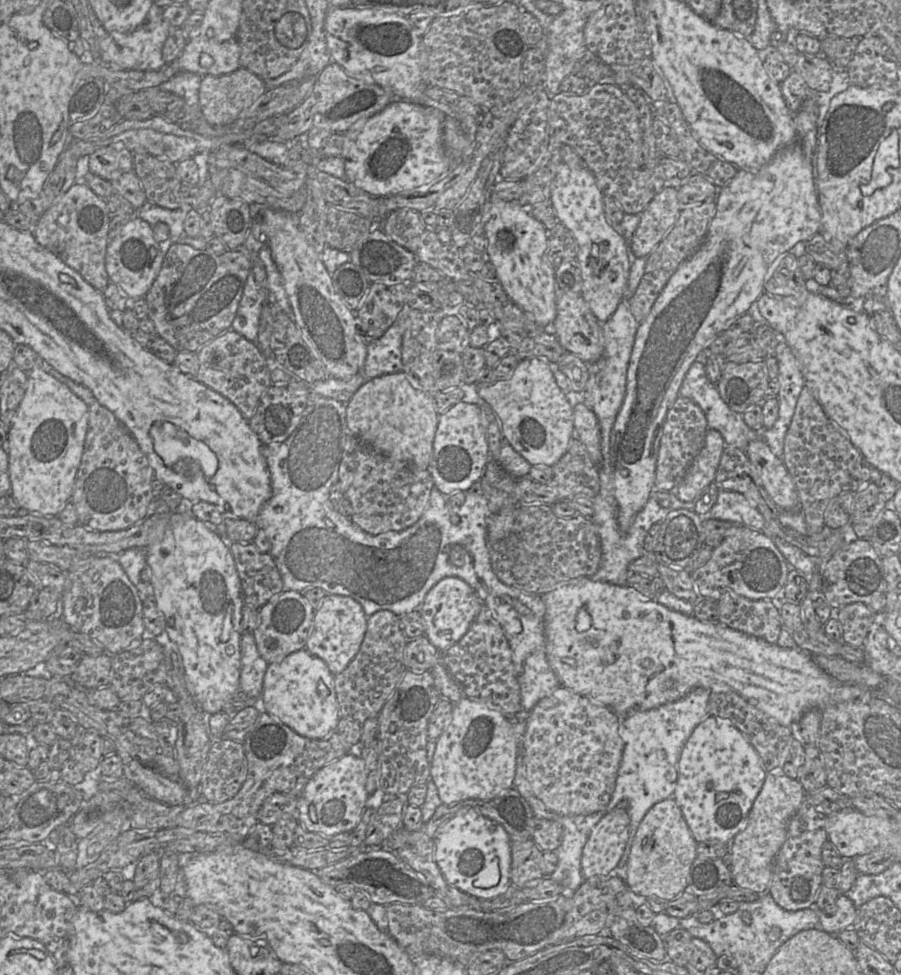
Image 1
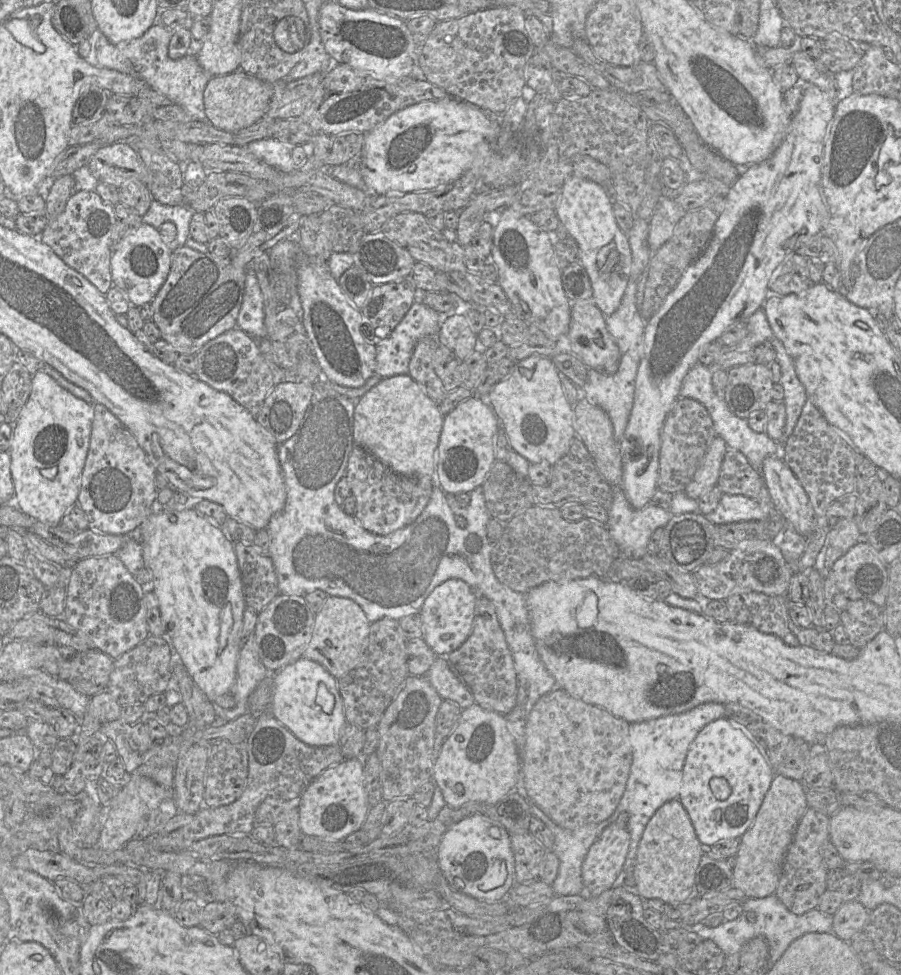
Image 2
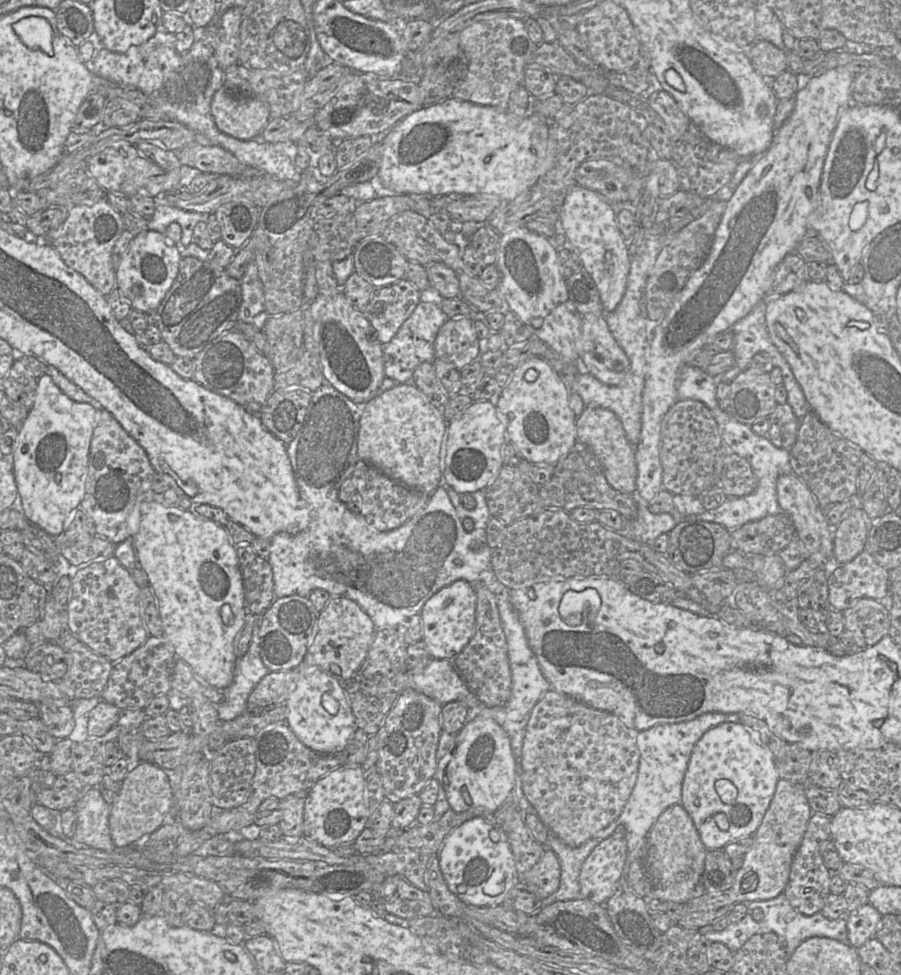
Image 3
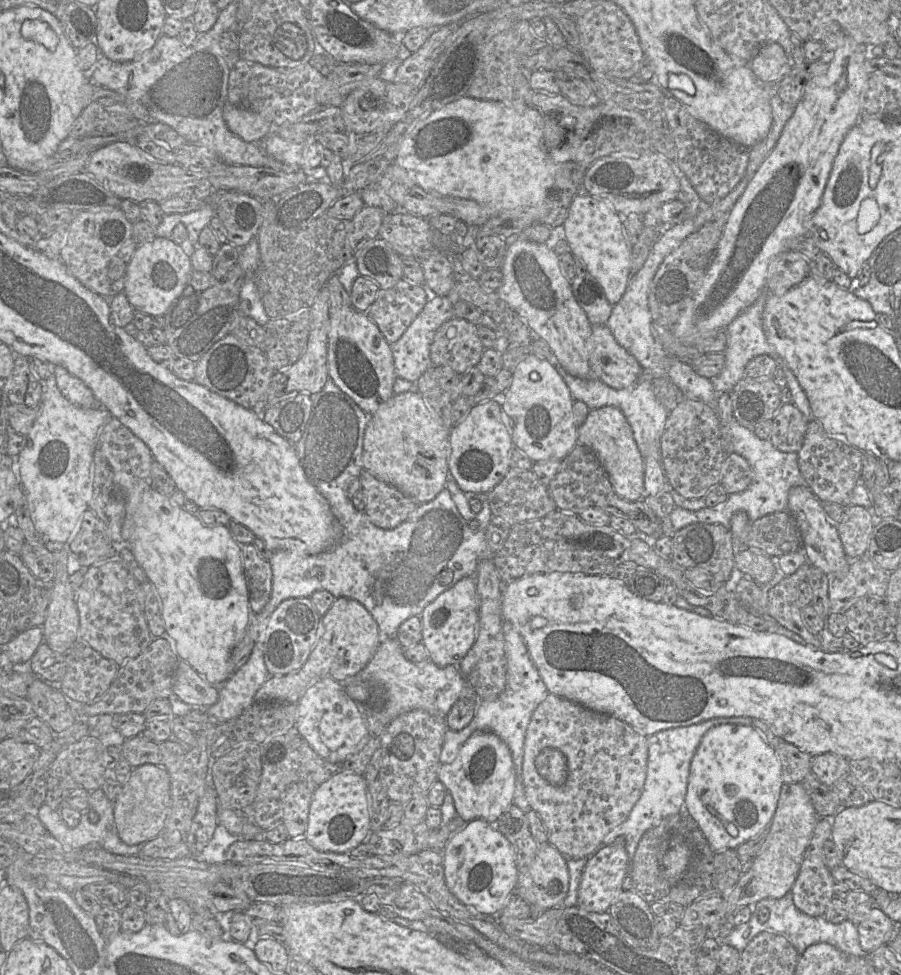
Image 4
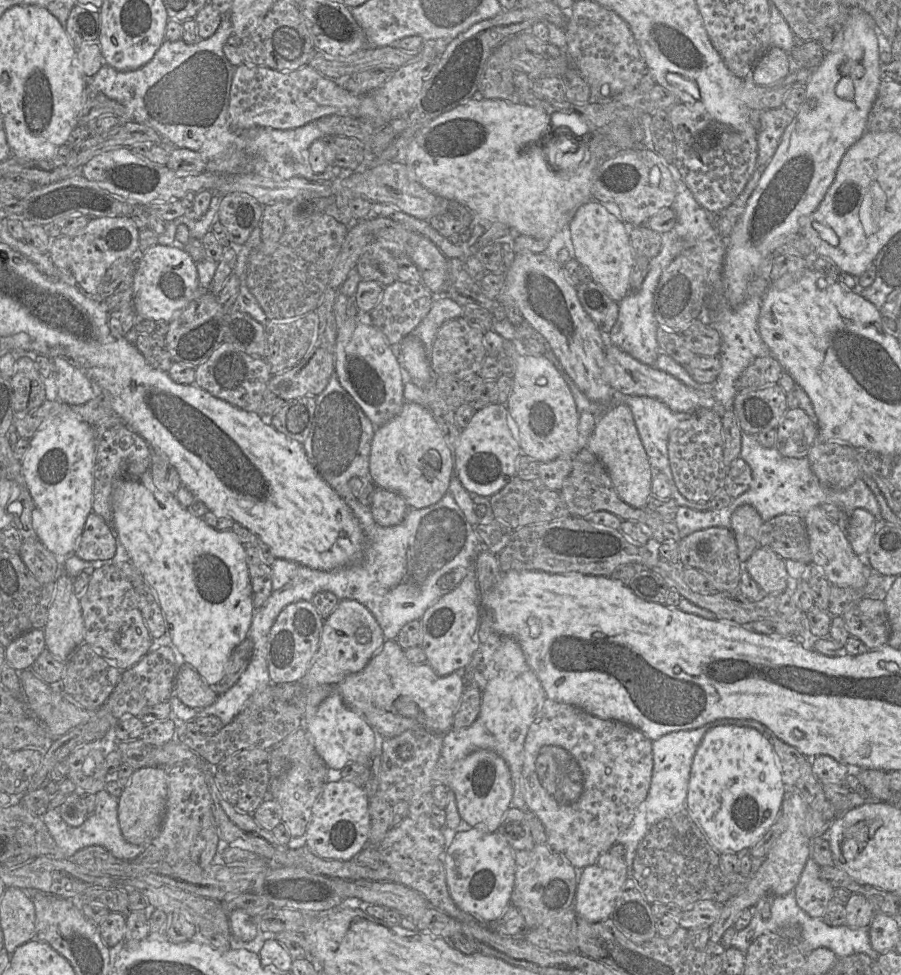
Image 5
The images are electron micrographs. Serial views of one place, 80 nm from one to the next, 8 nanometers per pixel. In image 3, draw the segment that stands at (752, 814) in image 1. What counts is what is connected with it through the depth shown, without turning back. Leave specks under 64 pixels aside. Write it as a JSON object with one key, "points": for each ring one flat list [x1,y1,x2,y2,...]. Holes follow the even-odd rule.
{"points":[[779,778,769,807,754,834,754,842,743,856,743,865,736,871,732,887,726,891,734,897,735,903,770,900,784,892,793,857,812,813,802,784]]}

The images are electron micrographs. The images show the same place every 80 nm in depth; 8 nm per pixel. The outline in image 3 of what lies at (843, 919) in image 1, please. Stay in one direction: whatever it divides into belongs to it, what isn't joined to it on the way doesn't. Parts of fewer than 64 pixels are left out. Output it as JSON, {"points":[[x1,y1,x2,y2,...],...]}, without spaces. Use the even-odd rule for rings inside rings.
{"points":[[869,903,846,915,848,942,856,950,874,938,882,915]]}

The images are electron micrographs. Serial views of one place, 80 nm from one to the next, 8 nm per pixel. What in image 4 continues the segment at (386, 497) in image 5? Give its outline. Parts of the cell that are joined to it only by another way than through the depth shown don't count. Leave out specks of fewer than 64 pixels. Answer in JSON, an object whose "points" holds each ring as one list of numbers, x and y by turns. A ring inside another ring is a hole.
{"points":[[367,470,359,476,365,496,364,512,370,521,383,529,392,529,404,522,418,503,396,487,378,479]]}

